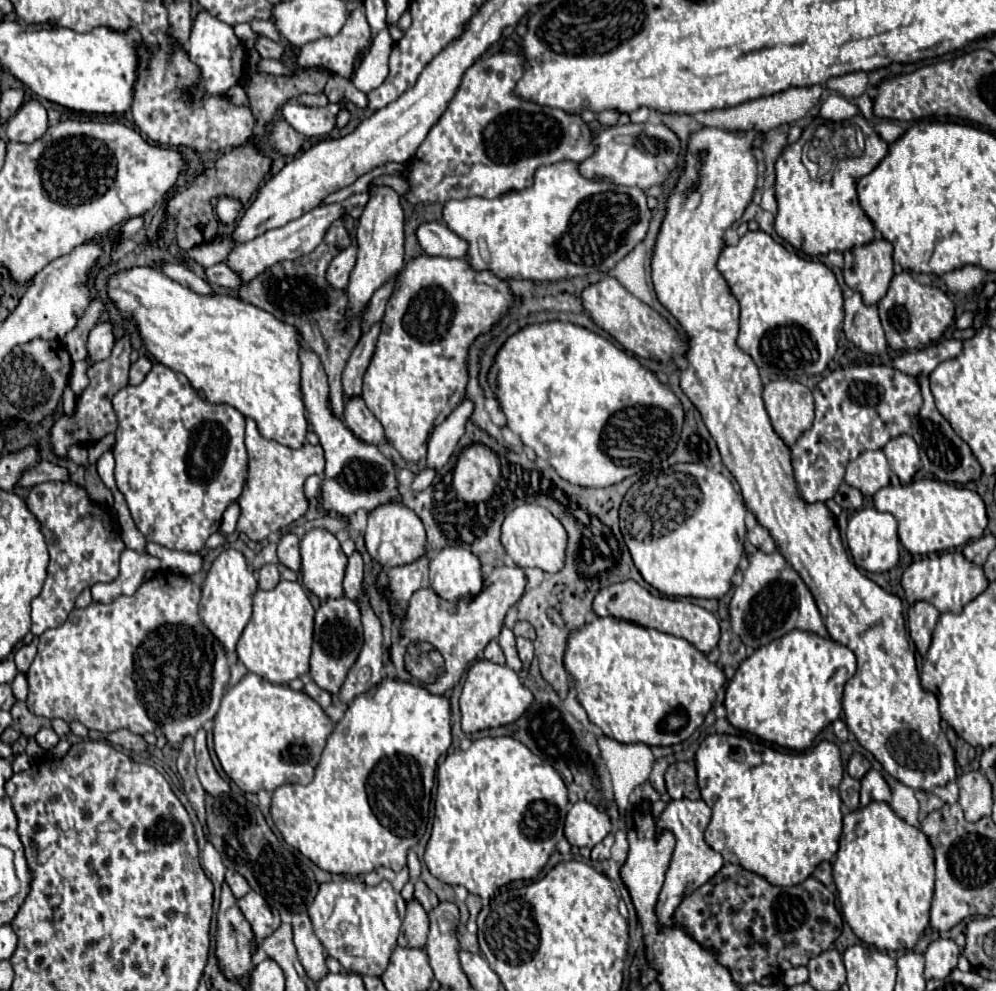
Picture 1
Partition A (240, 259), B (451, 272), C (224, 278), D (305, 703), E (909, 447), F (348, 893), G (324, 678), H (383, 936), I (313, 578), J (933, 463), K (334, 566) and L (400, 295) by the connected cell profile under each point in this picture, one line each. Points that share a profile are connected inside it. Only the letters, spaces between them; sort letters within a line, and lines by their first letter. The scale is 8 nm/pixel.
A
B L
C
D
E
F H
G
I K
J

